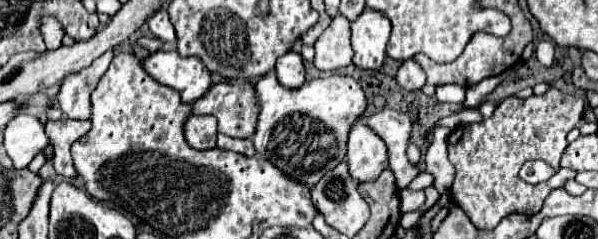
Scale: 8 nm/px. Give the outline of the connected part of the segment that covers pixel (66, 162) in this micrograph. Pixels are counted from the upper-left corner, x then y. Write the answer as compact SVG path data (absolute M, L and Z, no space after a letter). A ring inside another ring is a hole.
M60 119L60 121L48 121L46 123L46 133L52 141L54 147L54 169L56 173L74 179L78 177L72 157L70 157L70 147L74 141L84 137L90 131L90 121L70 121L70 119Z

